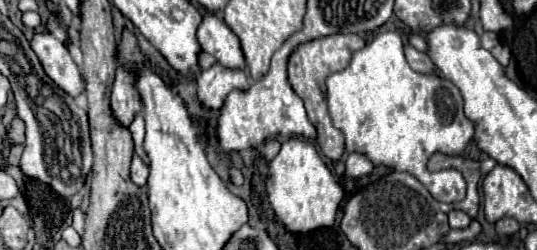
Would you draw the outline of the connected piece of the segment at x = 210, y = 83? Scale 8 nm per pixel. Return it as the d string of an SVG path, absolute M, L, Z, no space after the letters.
M216 62L212 68L202 70L198 76L198 98L208 108L222 108L232 90L248 90L250 82L244 70L226 68Z

